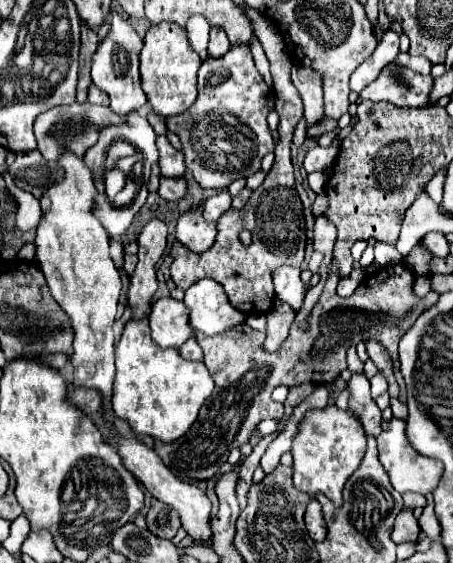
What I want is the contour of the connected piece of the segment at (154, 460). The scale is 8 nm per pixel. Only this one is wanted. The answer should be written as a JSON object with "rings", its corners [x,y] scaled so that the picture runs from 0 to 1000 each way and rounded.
{"rings":[[[260,771],[256,792],[260,792],[260,806],[265,806],[274,828],[300,845],[300,853],[309,853],[309,860],[313,860],[344,888],[362,892],[366,899],[375,899],[380,906],[393,909],[397,931],[402,931],[402,938],[411,941],[411,948],[419,952],[419,959],[424,959],[424,963],[464,966],[468,956],[472,956],[472,945],[468,945],[468,931],[464,931],[464,888],[459,888],[459,881],[455,881],[437,863],[393,853],[393,849],[358,824],[353,810],[349,810],[336,796],[322,796],[309,782],[300,782],[296,771]]]}

